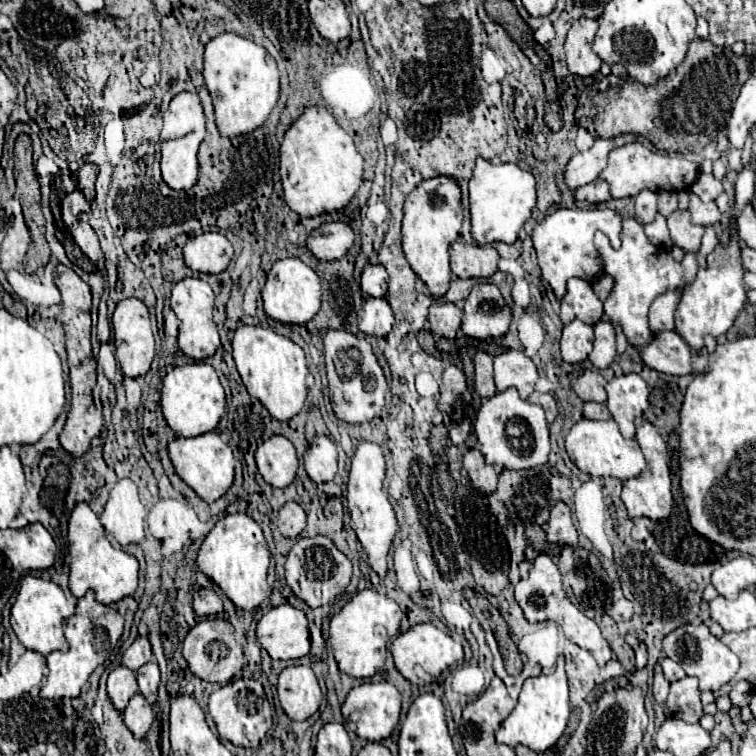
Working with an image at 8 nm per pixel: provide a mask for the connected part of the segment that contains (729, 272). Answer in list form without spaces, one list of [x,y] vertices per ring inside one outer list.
[[[736,240],[726,246],[718,246],[706,260],[704,268],[698,268],[698,274],[692,284],[680,288],[680,302],[676,308],[676,332],[696,350],[704,346],[704,334],[720,336],[734,324],[738,312],[746,304],[746,288],[742,284],[742,264],[740,248]]]

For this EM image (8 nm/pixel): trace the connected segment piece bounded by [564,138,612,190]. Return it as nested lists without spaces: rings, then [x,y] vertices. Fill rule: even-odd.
[[[598,138],[592,148],[578,152],[570,158],[568,166],[566,166],[566,186],[570,190],[576,190],[580,186],[590,184],[592,180],[598,178],[598,174],[604,170],[608,154],[612,150],[612,140],[602,140]]]

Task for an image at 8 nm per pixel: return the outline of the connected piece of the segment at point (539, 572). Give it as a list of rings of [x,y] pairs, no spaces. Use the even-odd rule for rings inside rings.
[[[540,554],[540,556],[534,560],[528,578],[526,578],[526,580],[520,580],[520,582],[516,584],[516,602],[520,604],[520,608],[522,608],[522,612],[524,612],[524,616],[526,616],[528,622],[552,620],[552,622],[560,624],[560,626],[564,628],[566,638],[568,638],[570,642],[578,644],[580,648],[588,650],[588,652],[596,658],[598,666],[604,666],[608,660],[612,660],[612,650],[610,650],[608,642],[604,640],[598,624],[596,624],[594,620],[586,618],[586,616],[568,600],[568,596],[564,594],[560,572],[558,572],[556,564],[552,562],[552,558],[550,558],[548,554]]]

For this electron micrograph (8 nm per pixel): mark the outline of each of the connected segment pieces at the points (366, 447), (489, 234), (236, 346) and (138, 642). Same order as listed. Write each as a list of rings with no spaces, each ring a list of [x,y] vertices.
[[[360,442],[354,456],[352,456],[352,468],[350,468],[350,480],[348,480],[348,510],[352,518],[352,530],[356,532],[368,560],[366,564],[380,576],[386,576],[388,570],[388,552],[392,546],[392,538],[398,532],[398,522],[392,510],[392,504],[382,494],[382,480],[384,480],[386,464],[384,454],[378,444],[374,442]]]
[[[476,158],[476,168],[468,182],[470,186],[470,216],[472,216],[472,238],[478,244],[506,242],[514,244],[524,222],[536,204],[534,176],[516,164],[492,164],[484,158]]]
[[[240,326],[232,340],[232,354],[238,374],[250,396],[258,398],[276,420],[296,416],[306,400],[306,356],[304,350],[286,336],[262,326]]]
[[[138,636],[132,642],[132,646],[124,652],[122,664],[136,672],[140,666],[144,666],[146,662],[150,662],[152,658],[154,658],[154,654],[152,654],[152,648],[150,648],[150,640],[144,638],[144,636]]]

